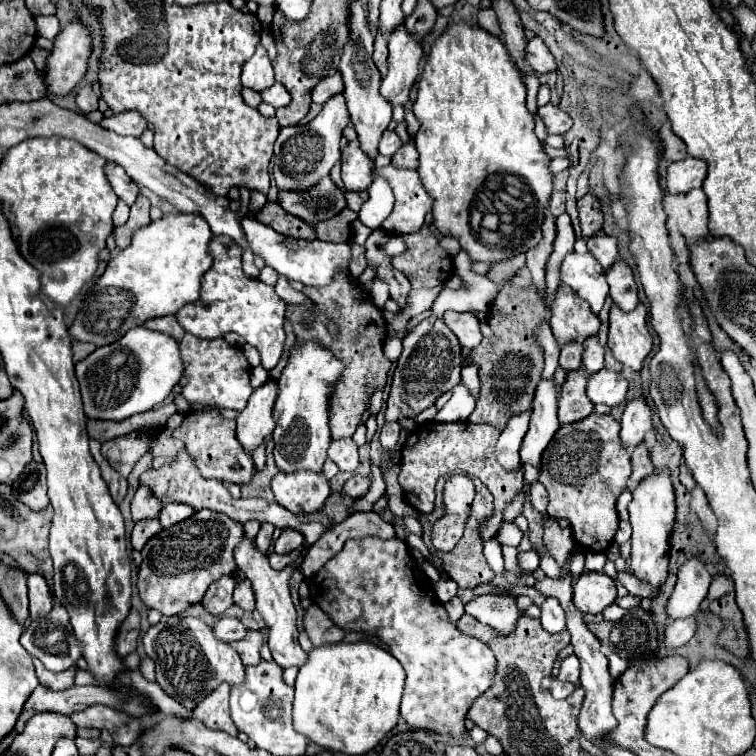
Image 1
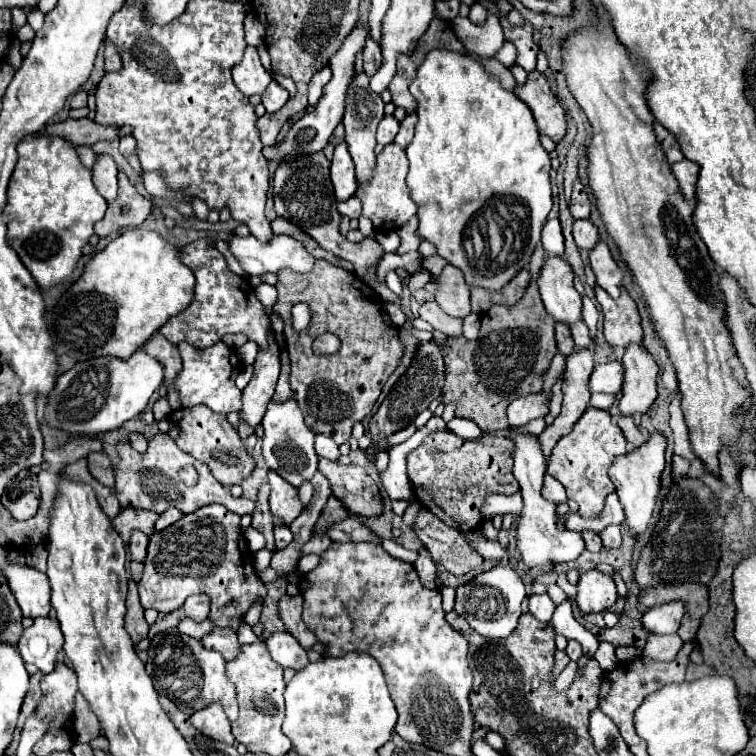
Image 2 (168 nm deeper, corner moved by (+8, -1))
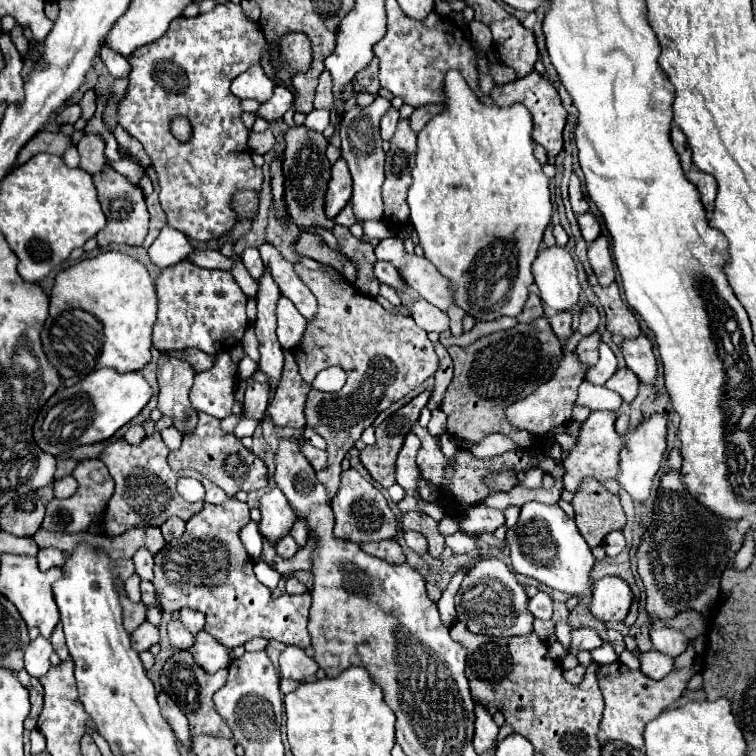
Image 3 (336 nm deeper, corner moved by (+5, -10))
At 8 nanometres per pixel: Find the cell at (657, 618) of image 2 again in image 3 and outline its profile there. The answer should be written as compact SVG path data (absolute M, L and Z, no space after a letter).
M659 626L659 628L653 628L651 630L651 642L653 642L653 648L661 654L667 654L667 656L679 656L681 652L685 652L689 640L683 636L683 632L679 630L673 630L673 628L667 628L667 626Z

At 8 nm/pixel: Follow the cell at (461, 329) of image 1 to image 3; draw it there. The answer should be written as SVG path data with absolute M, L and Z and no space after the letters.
M423 298L415 300L415 304L411 308L411 318L425 332L439 332L441 334L441 332L449 330L449 318L447 318L447 314L441 312L437 306L429 304Z

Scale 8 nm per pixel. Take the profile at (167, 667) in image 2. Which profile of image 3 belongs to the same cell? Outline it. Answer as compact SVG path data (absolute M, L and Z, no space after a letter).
M175 650L175 654L163 666L163 670L161 670L161 686L163 686L163 692L169 692L169 696L177 702L177 706L181 708L181 712L189 718L191 736L211 734L211 736L221 736L221 738L233 740L231 728L217 714L215 704L213 704L213 694L225 684L225 680L227 680L227 668L221 668L215 674L207 674L201 666L195 664L193 656L189 656L187 650Z

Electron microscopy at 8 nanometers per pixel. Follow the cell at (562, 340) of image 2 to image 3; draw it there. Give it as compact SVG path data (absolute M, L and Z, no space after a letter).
M555 312L553 316L549 316L549 322L555 336L561 340L561 344L565 344L571 336L571 312Z

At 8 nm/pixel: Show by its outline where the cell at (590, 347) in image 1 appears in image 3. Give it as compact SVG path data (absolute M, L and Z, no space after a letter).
M587 304L583 310L581 310L581 318L579 318L579 332L583 336L591 334L597 330L597 324L599 324L599 312L593 304Z

